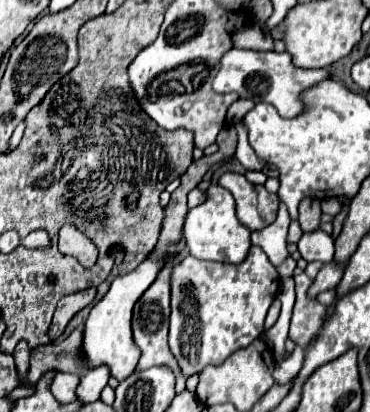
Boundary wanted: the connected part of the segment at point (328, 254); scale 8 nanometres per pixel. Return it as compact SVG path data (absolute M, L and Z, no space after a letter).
M318 227L316 231L302 235L302 239L298 241L298 251L306 261L330 263L334 257L334 239L330 233Z

